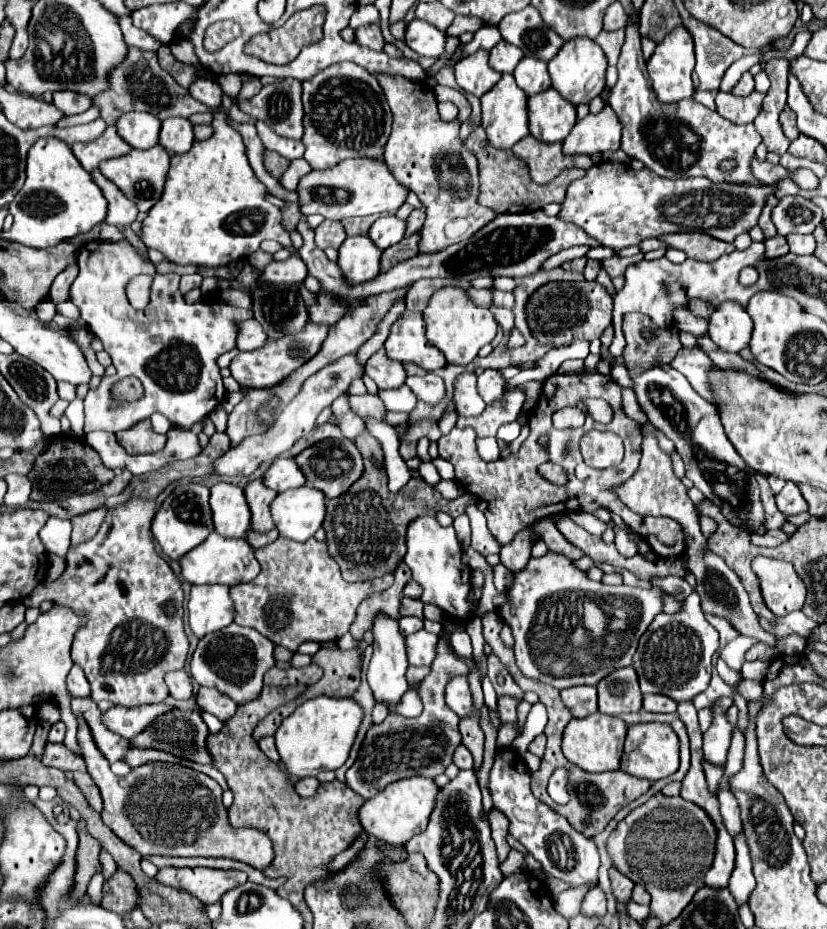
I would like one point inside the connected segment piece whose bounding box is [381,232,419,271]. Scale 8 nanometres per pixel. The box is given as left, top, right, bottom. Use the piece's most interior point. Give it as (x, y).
(401, 251)

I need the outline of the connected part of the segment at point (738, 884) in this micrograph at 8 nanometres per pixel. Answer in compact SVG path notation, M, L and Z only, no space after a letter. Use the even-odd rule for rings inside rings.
M739 833L735 835L735 869L729 877L729 889L733 891L733 897L737 899L739 905L747 903L753 887L755 887L755 879L751 873L751 857L749 857L749 847L745 841L745 835Z

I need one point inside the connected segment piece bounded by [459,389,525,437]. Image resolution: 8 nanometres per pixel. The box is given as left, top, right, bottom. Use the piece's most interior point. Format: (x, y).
(504, 410)

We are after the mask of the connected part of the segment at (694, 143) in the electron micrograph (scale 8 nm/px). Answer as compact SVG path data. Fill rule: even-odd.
M633 11L627 17L625 27L625 43L621 49L621 57L617 63L619 81L611 89L609 105L617 113L623 123L623 143L621 149L631 157L639 159L647 169L655 171L665 179L681 179L681 177L709 177L713 181L729 181L729 183L757 183L753 175L749 175L749 155L755 153L761 143L761 135L755 125L735 125L717 111L711 111L697 103L695 99L683 99L679 103L661 103L655 93L651 79L645 69L645 59L641 51L641 35L639 35L639 13ZM725 159L735 159L735 169L723 171L721 163Z

